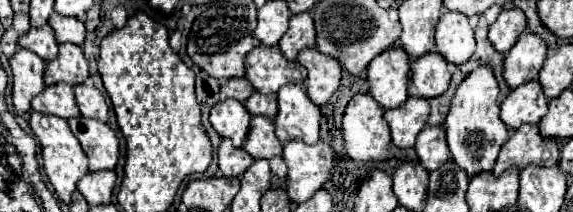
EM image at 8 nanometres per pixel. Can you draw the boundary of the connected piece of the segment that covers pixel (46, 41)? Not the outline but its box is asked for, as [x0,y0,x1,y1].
[19,26,59,62]

